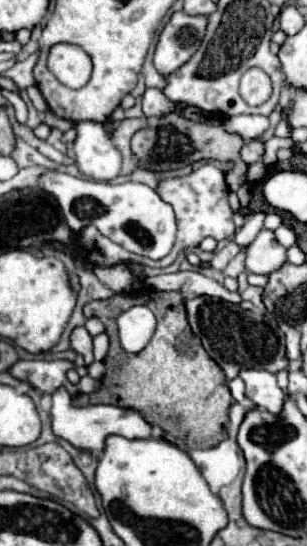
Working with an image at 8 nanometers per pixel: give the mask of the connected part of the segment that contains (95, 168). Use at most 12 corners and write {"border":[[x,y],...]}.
{"border":[[79,121],[73,151],[89,179],[115,183],[123,155],[103,125]]}

